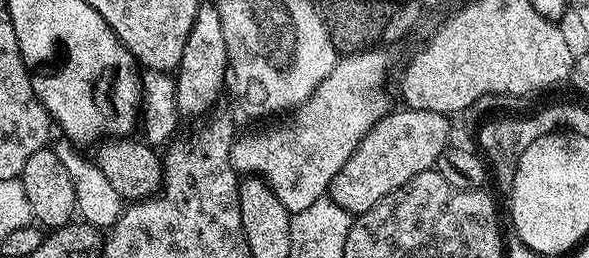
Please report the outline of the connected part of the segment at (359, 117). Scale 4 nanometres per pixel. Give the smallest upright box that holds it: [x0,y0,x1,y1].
[230,48,388,214]

